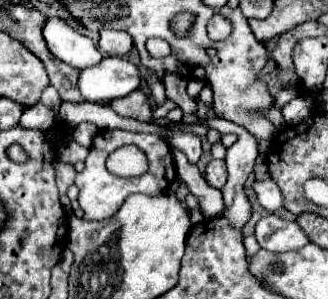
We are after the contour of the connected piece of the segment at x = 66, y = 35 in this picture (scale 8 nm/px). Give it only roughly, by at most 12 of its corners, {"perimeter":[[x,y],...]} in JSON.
{"perimeter":[[50,18],[44,26],[50,52],[78,70],[104,58],[88,36]]}

